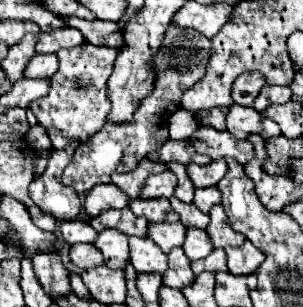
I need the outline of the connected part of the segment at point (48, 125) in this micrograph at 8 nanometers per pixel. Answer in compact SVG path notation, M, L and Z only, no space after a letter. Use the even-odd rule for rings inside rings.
M84 43L76 49L60 49L56 53L60 67L50 77L48 95L28 105L38 123L46 129L54 149L64 149L72 141L88 143L88 139L92 139L92 135L104 127L110 113L108 77L118 53L118 47L94 47L90 43Z

